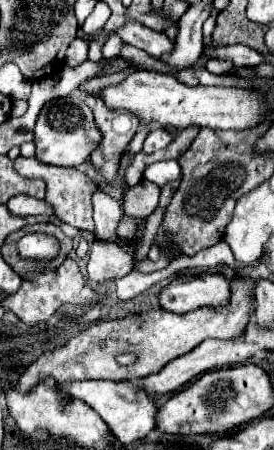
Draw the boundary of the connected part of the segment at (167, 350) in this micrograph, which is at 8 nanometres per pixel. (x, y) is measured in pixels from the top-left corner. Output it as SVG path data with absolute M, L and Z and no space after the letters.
M237 274L231 280L231 298L227 306L203 306L199 310L187 314L173 314L165 310L145 310L139 314L129 314L125 318L115 318L109 322L97 322L87 330L73 336L65 346L55 348L53 352L45 352L39 356L27 372L19 378L17 388L27 392L45 376L53 376L57 382L67 380L129 380L129 366L119 366L115 356L125 352L135 352L137 360L131 364L131 380L149 376L159 372L167 362L191 352L207 338L215 340L229 340L239 334L249 324L251 308L253 308L253 294L255 294L255 280L249 276Z

